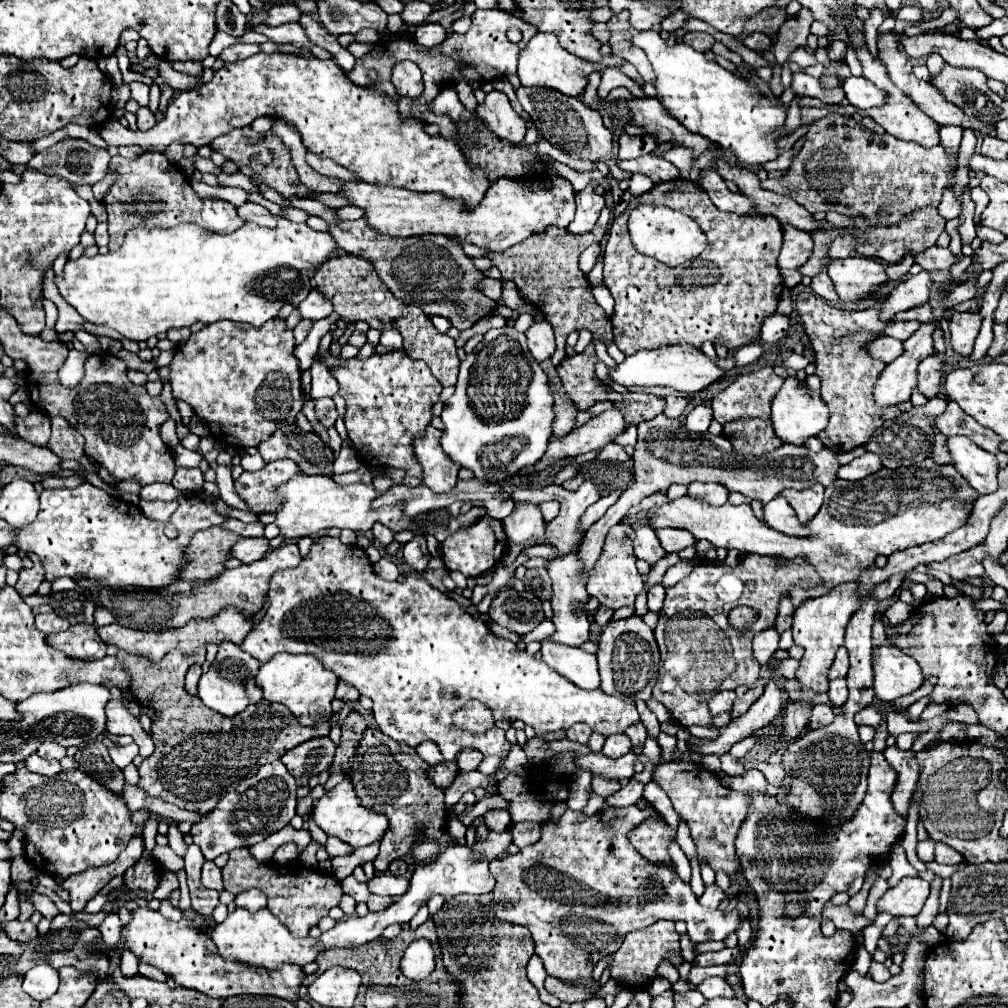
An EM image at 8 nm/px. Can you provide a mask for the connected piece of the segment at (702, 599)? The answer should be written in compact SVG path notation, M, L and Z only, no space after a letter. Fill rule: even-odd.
M746 554L738 566L706 562L703 568L694 568L676 586L666 588L664 606L654 630L662 654L654 698L670 710L672 718L680 726L706 726L712 718L708 712L708 700L712 694L740 684L752 686L758 680L760 664L752 656L752 638L754 634L774 626L780 600L790 596L788 590L792 586L808 590L818 584L822 584L822 578L812 570L812 566L808 566L808 562L804 562L804 558L780 564L776 556ZM736 606L750 606L756 610L758 620L748 628L748 632L738 632L728 624L728 614Z

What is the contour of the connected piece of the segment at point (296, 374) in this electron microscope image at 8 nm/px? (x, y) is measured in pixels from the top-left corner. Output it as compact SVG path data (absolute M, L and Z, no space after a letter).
M284 318L266 322L262 328L252 328L248 324L238 324L230 320L220 320L192 334L184 342L170 364L170 384L176 400L184 400L192 410L208 422L210 434L216 442L230 444L230 448L250 448L266 440L282 424L294 424L298 412L302 410L308 396L302 392L300 384L300 364L294 356L294 334L286 326Z

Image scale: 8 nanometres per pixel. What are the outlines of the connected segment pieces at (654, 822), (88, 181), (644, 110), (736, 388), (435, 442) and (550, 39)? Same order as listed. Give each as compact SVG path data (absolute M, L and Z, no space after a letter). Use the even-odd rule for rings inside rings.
M646 818L628 834L630 844L642 854L646 862L668 866L674 866L668 854L668 844L672 842L672 838L674 830L666 824L664 818Z
M66 138L52 148L36 154L28 166L50 176L60 176L72 184L94 186L108 174L110 154L86 140Z
M636 98L630 100L628 106L634 114L632 124L644 126L646 134L654 134L658 138L658 144L672 142L674 146L688 146L694 150L694 156L700 156L706 148L712 146L712 142L690 134L676 118L668 116L656 98Z
M760 368L740 376L712 400L714 420L720 424L738 418L770 420L770 404L782 382L784 380L778 378L770 368Z
M428 426L426 438L414 442L414 454L424 468L424 484L434 492L448 492L458 482L456 462L452 462L440 446L442 430Z
M540 32L520 52L518 76L520 76L520 82L524 86L546 86L546 88L554 88L554 90L558 90L558 92L562 92L566 96L578 98L578 96L584 94L584 90L588 86L588 76L592 72L602 74L602 70L606 70L606 68L618 68L620 70L622 64L624 64L624 60L622 58L616 58L614 54L602 56L598 62L588 62L588 60L582 60L582 58L576 58L574 54L568 54L558 44L558 38L554 34Z

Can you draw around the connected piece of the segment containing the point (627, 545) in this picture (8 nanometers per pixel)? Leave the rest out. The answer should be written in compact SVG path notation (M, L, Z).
M612 526L608 536L606 536L602 554L600 554L600 558L598 558L596 566L592 568L592 574L588 578L588 586L586 586L588 594L598 598L598 602L602 606L612 608L612 610L618 610L620 606L632 604L644 586L644 582L636 570L636 556L632 550L632 538L634 538L632 526Z

